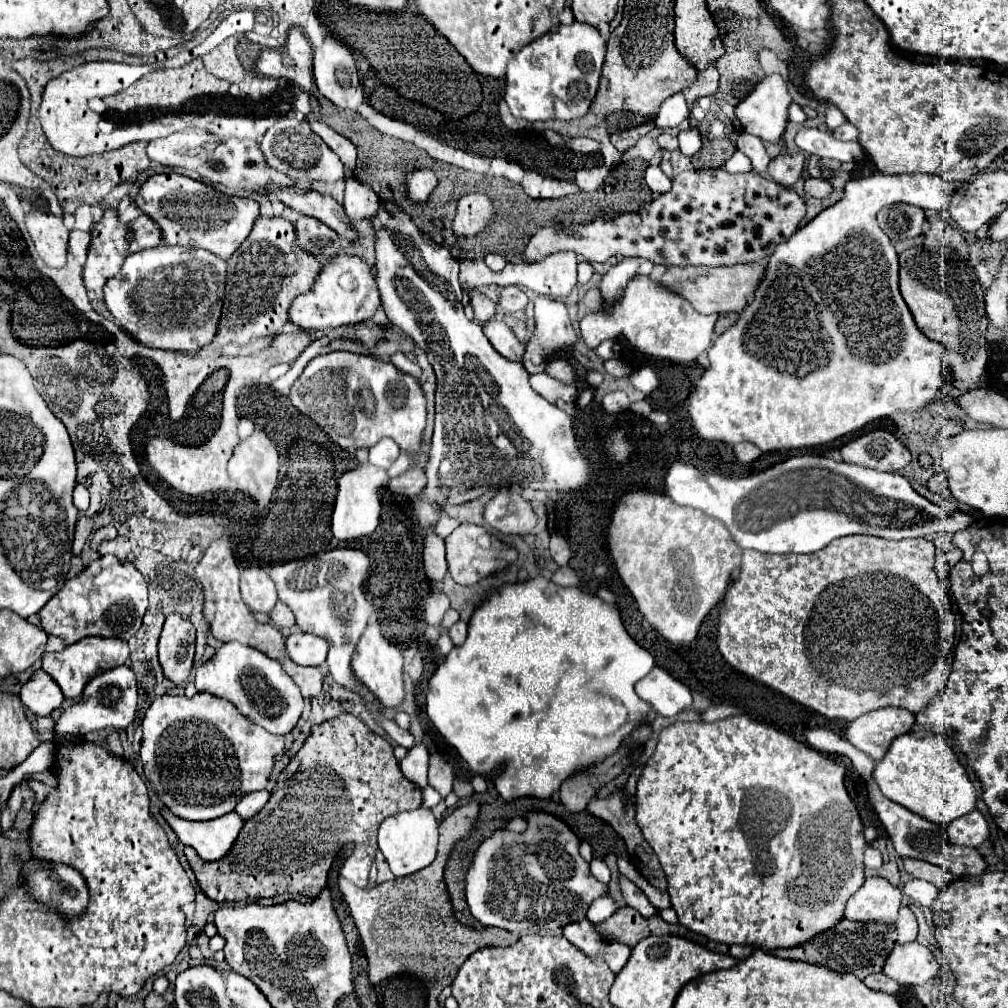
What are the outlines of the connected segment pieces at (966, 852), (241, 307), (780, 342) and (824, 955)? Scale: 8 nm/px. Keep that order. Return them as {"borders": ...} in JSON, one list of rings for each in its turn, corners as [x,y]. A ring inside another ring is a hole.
{"borders":[[[[874,778],[866,780],[866,790],[868,790],[868,798],[872,808],[876,810],[880,822],[884,824],[896,852],[902,858],[918,858],[918,860],[926,860],[932,864],[942,866],[944,870],[950,870],[950,874],[958,876],[976,876],[976,874],[984,874],[986,872],[986,862],[982,860],[982,856],[978,854],[978,850],[970,850],[970,848],[962,848],[962,846],[954,846],[948,838],[946,838],[946,828],[918,816],[912,814],[910,810],[906,810],[904,806],[888,800],[880,790],[878,784],[874,782]]],[[[260,216],[254,222],[250,238],[228,260],[226,276],[226,300],[216,328],[216,336],[210,342],[214,348],[230,346],[270,346],[282,326],[290,322],[288,308],[296,296],[308,294],[320,270],[318,256],[300,250],[296,244],[296,226],[288,218]],[[272,330],[272,340],[270,340]],[[254,338],[254,344],[252,344]]],[[[872,174],[858,180],[850,180],[844,188],[844,196],[820,212],[812,222],[798,228],[788,240],[778,244],[776,252],[770,256],[766,264],[766,278],[758,286],[752,302],[746,306],[746,310],[740,314],[738,322],[728,328],[724,334],[720,334],[714,342],[714,346],[708,350],[710,368],[704,372],[704,376],[695,384],[694,390],[688,397],[688,414],[694,422],[696,432],[704,440],[718,440],[726,444],[738,444],[738,442],[752,442],[762,452],[772,450],[798,450],[798,448],[812,448],[826,442],[836,440],[838,436],[850,434],[854,430],[860,430],[862,426],[892,416],[896,412],[918,412],[926,406],[934,404],[938,396],[942,396],[944,390],[944,376],[942,376],[942,344],[930,340],[924,336],[924,332],[916,326],[910,308],[906,306],[900,290],[898,290],[898,254],[888,240],[888,236],[880,230],[876,222],[878,210],[890,204],[906,203],[924,210],[947,210],[954,193],[950,182],[946,182],[940,176],[934,174],[900,174],[900,176],[888,176],[888,174]]],[[[908,906],[900,908],[898,920],[894,924],[882,924],[882,922],[854,922],[848,918],[842,918],[834,928],[814,936],[810,942],[804,942],[794,948],[786,950],[774,950],[772,954],[778,958],[788,958],[788,960],[802,960],[810,964],[822,964],[834,972],[850,972],[856,978],[864,980],[868,974],[882,972],[884,962],[888,954],[898,946],[916,940],[918,934],[918,922],[914,912]]]]}

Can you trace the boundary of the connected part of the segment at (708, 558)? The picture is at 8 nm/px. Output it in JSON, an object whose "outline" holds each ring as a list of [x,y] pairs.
{"outline":[[[628,490],[620,496],[608,524],[608,548],[618,576],[634,596],[642,616],[672,644],[690,644],[696,638],[702,620],[722,600],[730,574],[742,558],[742,548],[736,546],[722,522],[690,506],[680,506],[668,494],[654,490]]]}

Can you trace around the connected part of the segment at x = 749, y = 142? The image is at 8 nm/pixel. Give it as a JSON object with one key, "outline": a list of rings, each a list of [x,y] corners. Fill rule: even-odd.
{"outline":[[[744,132],[744,134],[738,138],[736,146],[738,146],[740,152],[744,152],[744,154],[752,160],[754,170],[758,170],[760,174],[766,172],[768,162],[770,162],[770,156],[766,154],[766,148],[764,148],[764,142],[762,142],[762,140],[758,140],[756,136],[750,136],[750,134]]]}

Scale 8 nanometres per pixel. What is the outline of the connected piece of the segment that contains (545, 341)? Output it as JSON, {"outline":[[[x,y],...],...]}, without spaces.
{"outline":[[[538,296],[534,302],[534,320],[536,332],[524,354],[524,366],[530,374],[542,372],[550,354],[574,346],[576,342],[576,332],[570,324],[564,302]]]}

